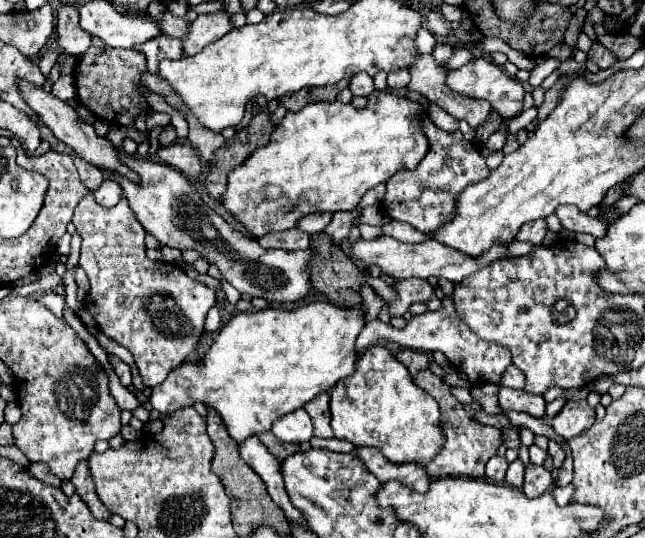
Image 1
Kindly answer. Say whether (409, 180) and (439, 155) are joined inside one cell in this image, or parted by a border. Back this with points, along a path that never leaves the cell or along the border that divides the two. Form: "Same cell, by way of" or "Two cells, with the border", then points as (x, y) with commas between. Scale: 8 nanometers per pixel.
Same cell, by way of (422, 169)

